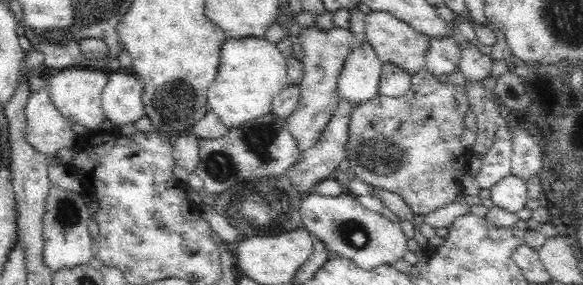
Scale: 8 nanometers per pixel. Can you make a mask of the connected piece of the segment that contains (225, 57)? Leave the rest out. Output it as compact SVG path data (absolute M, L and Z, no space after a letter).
M264 37L226 38L219 53L217 71L207 90L208 111L214 112L228 129L271 113L272 99L288 86L287 60L277 45Z

